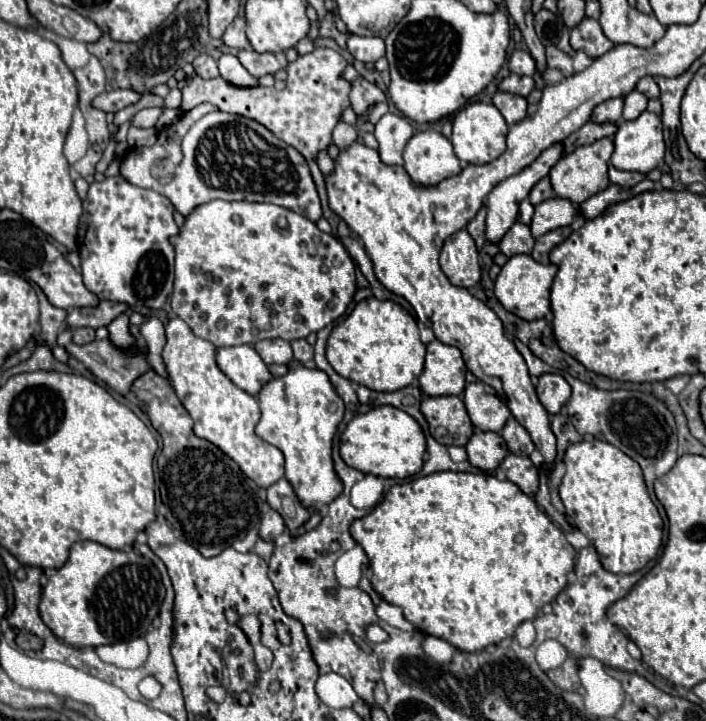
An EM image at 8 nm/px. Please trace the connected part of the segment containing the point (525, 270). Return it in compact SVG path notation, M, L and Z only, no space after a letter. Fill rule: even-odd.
M528 254L512 256L502 266L502 270L496 278L494 294L508 312L514 312L516 316L520 316L524 320L544 318L550 312L550 286L552 286L556 272L558 272L558 268L554 264L540 264Z

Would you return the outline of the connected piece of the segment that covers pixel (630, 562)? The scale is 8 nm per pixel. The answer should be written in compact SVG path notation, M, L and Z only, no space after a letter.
M602 440L570 444L564 454L566 474L558 486L560 500L576 528L586 534L600 556L600 564L614 574L644 568L662 546L662 518L648 496L640 466L616 446Z

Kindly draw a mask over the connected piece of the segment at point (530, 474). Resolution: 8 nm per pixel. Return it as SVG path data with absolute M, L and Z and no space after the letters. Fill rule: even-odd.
M508 454L500 464L500 470L506 474L510 482L514 482L522 492L534 496L538 490L538 468L532 464L528 456Z

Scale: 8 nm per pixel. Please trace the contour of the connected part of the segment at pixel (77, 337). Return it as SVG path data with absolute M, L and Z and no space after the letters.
M74 328L72 330L72 340L74 344L88 344L96 338L96 330L94 328Z

